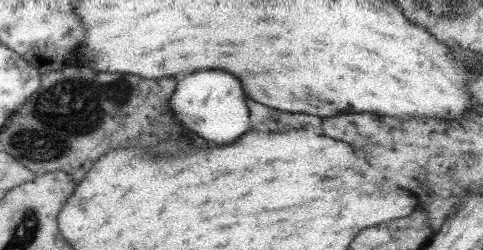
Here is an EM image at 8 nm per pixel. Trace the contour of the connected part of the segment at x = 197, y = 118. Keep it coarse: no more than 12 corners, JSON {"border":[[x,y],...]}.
{"border":[[223,70],[179,80],[176,122],[213,144],[249,130],[239,80]]}

